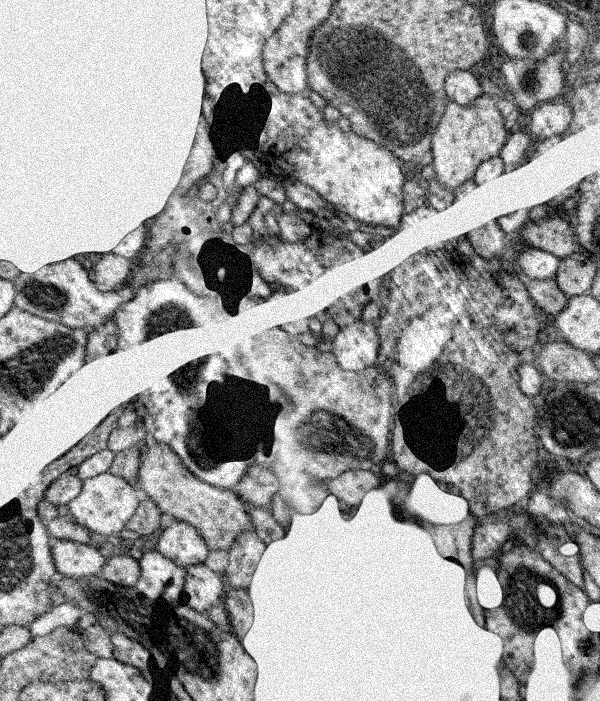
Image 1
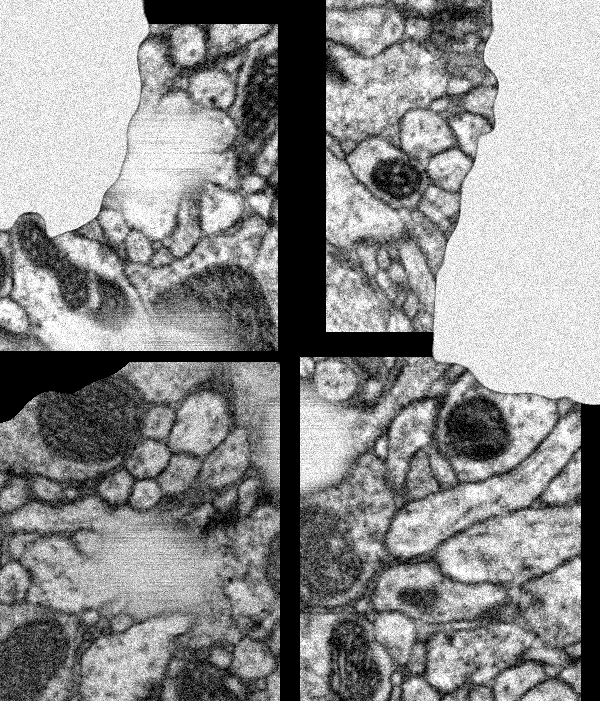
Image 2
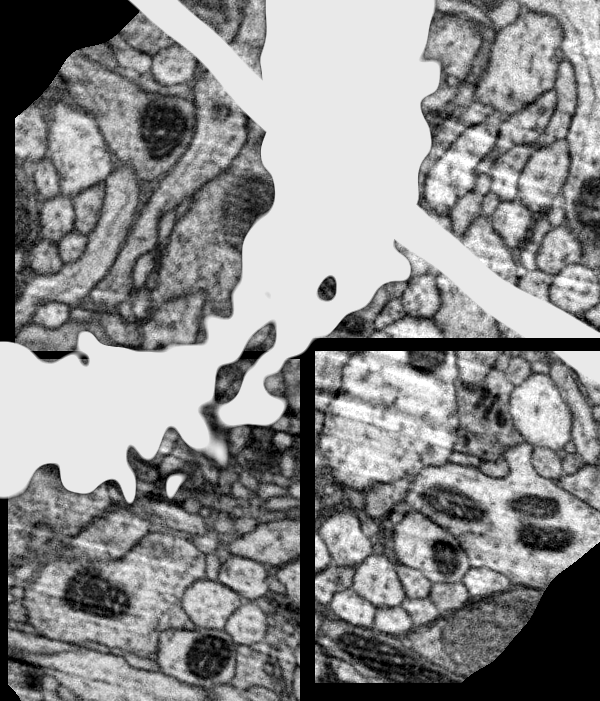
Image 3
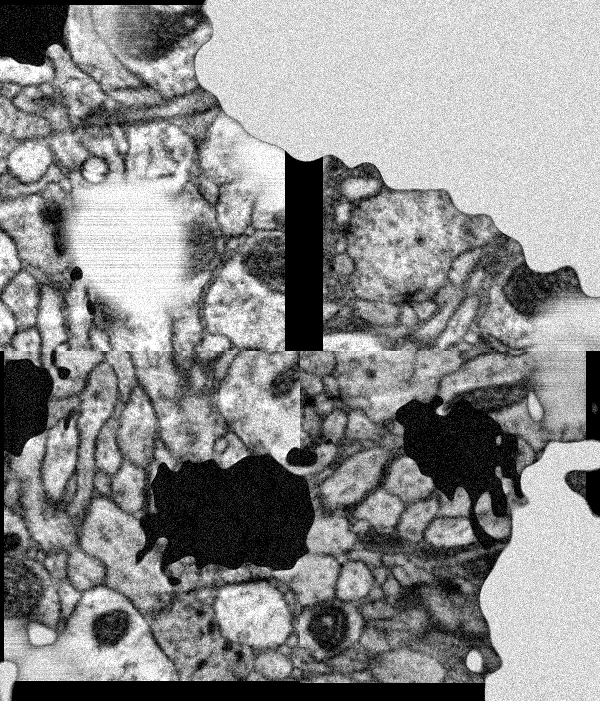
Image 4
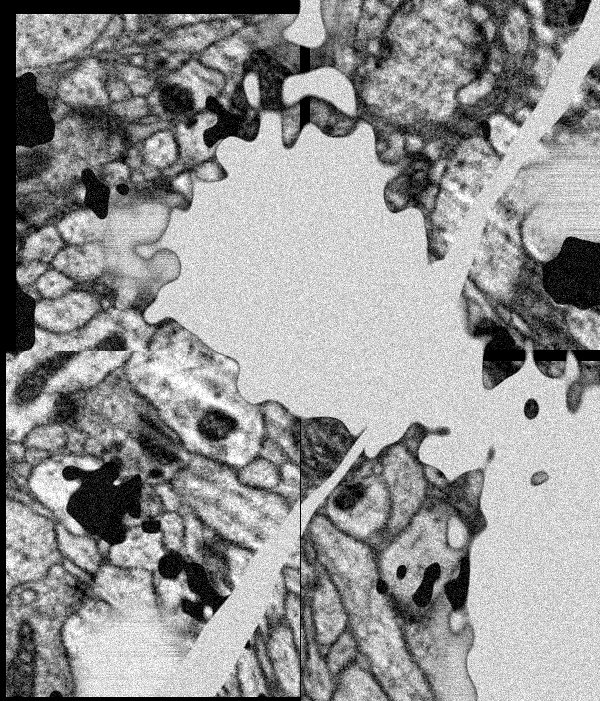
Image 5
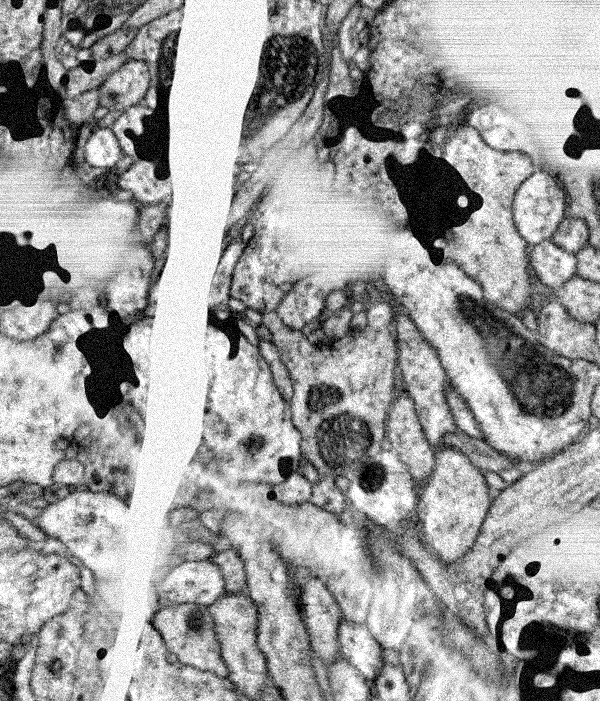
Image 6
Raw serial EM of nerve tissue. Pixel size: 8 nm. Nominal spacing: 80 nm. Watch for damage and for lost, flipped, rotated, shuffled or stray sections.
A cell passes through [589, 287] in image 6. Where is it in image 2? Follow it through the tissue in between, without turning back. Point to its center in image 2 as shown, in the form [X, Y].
[178, 477]

